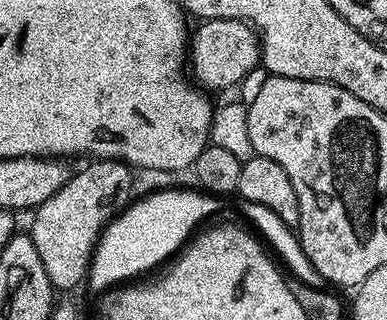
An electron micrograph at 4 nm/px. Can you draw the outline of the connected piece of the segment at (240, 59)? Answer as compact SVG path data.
M203 20L197 26L199 28L195 32L193 29L188 40L188 68L194 71L193 79L211 93L218 92L221 88L237 89L242 79L260 64L260 45L254 29L242 20Z

